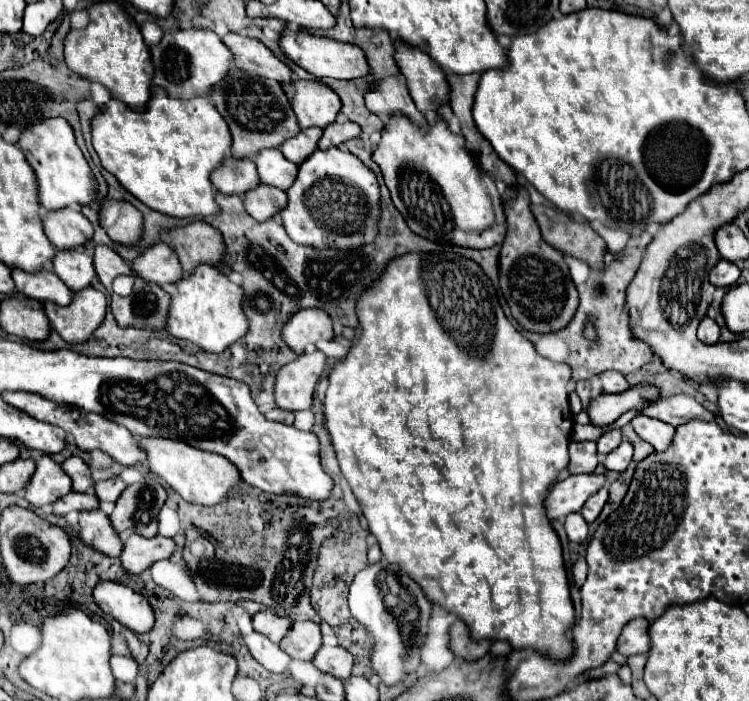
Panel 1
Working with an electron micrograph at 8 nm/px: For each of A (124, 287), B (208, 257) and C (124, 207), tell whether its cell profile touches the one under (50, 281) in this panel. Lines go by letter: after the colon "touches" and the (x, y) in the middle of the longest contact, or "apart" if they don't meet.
A: apart
B: apart
C: apart

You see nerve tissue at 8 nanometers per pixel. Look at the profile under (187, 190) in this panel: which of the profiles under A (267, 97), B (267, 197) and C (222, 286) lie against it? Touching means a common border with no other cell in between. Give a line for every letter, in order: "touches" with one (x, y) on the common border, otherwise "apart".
A: touches (225, 121)
B: apart
C: apart

